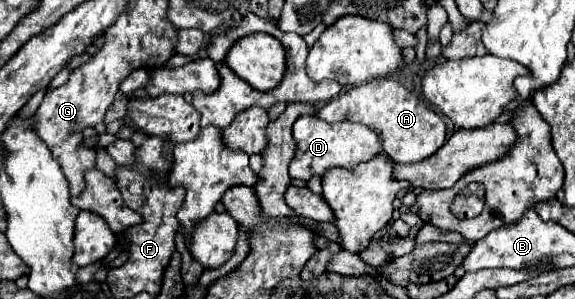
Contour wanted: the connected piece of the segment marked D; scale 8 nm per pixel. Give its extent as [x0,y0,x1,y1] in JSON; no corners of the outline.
[289,116,381,182]

